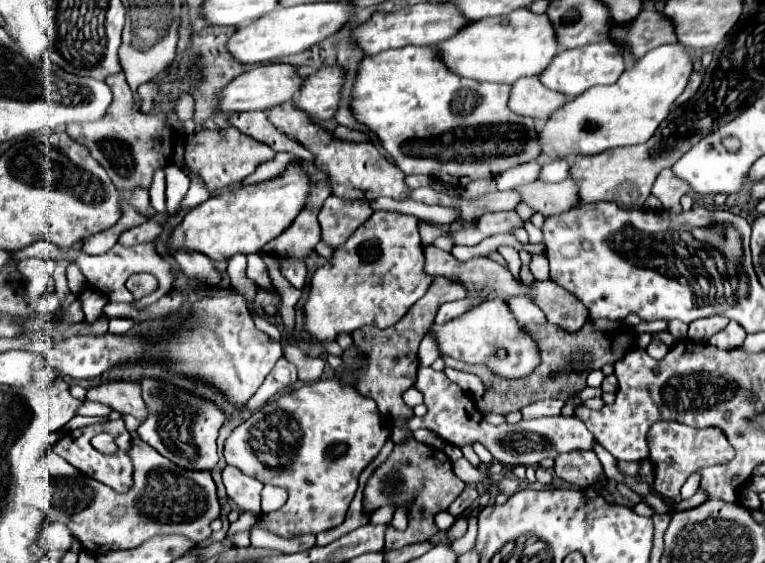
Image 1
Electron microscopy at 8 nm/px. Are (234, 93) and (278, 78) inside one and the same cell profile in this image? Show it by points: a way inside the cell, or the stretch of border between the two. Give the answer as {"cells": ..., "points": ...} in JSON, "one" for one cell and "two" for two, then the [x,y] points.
{"cells":"one","points":[[257,89]]}

